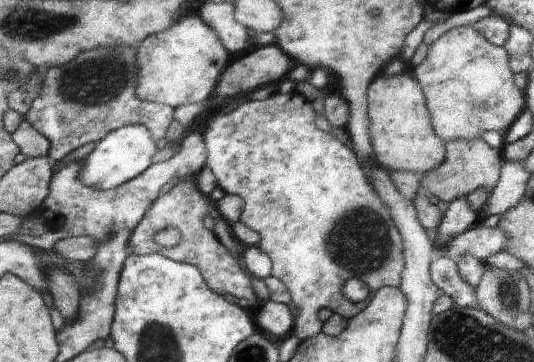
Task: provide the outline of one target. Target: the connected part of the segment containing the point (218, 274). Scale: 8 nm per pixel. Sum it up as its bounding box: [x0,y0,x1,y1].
[128,180,254,299]

